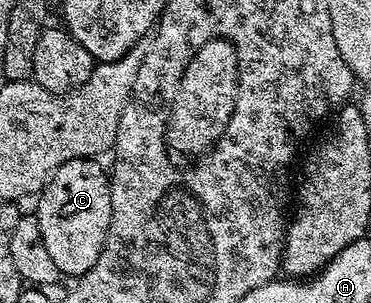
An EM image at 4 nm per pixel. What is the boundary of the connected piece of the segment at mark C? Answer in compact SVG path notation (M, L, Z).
M95 157L65 161L61 169L52 173L37 199L41 238L63 277L84 275L97 265L97 257L101 257L111 216L111 181L104 164L102 167L99 162Z

